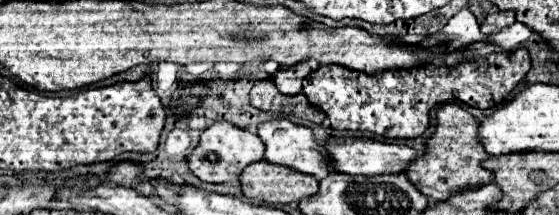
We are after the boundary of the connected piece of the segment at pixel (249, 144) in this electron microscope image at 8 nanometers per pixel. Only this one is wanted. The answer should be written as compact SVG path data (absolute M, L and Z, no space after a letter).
M214 123L208 129L202 131L200 143L198 147L188 155L188 163L190 163L190 171L208 183L230 183L230 181L238 181L240 173L246 165L254 163L254 161L262 161L264 159L264 143L258 135L240 129L232 123Z

